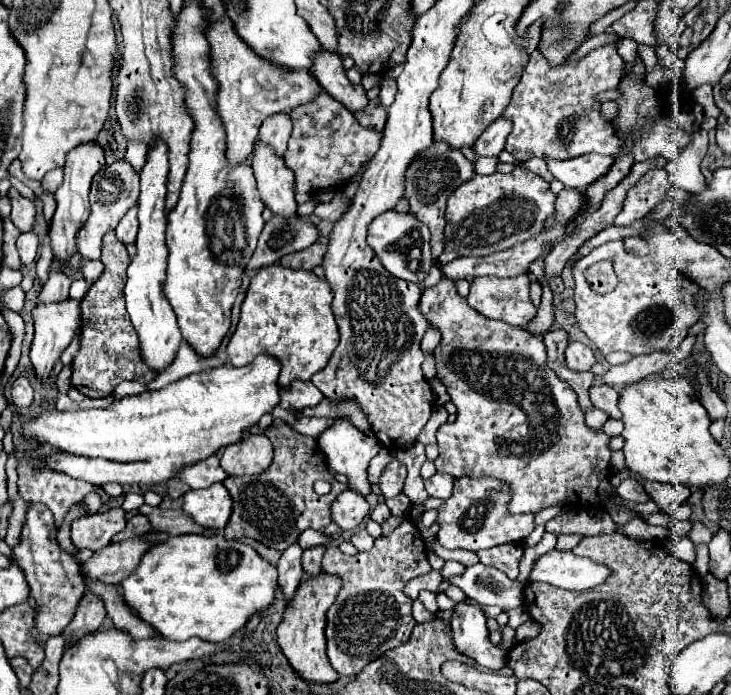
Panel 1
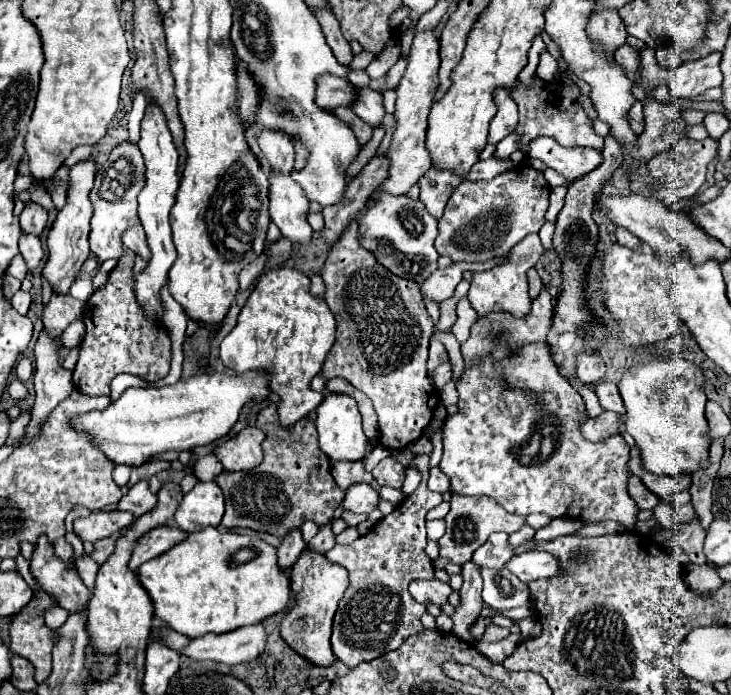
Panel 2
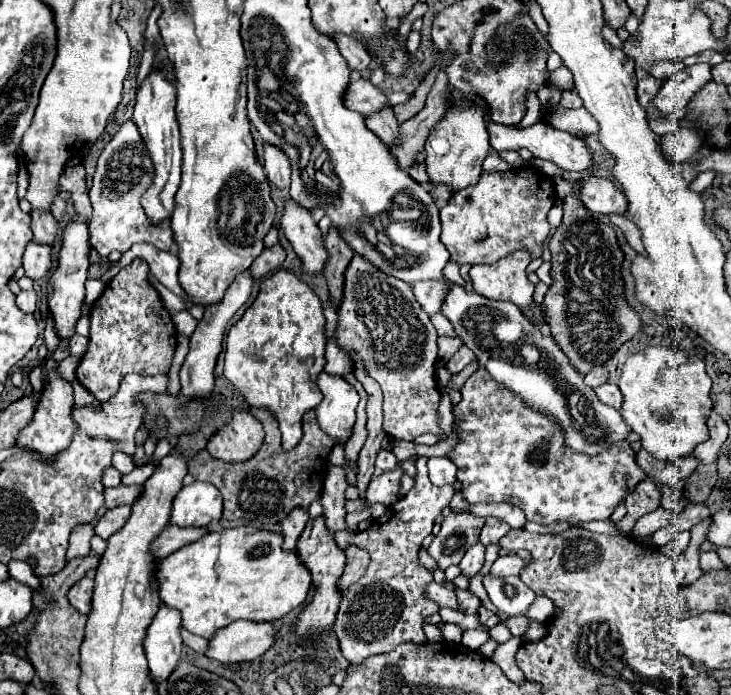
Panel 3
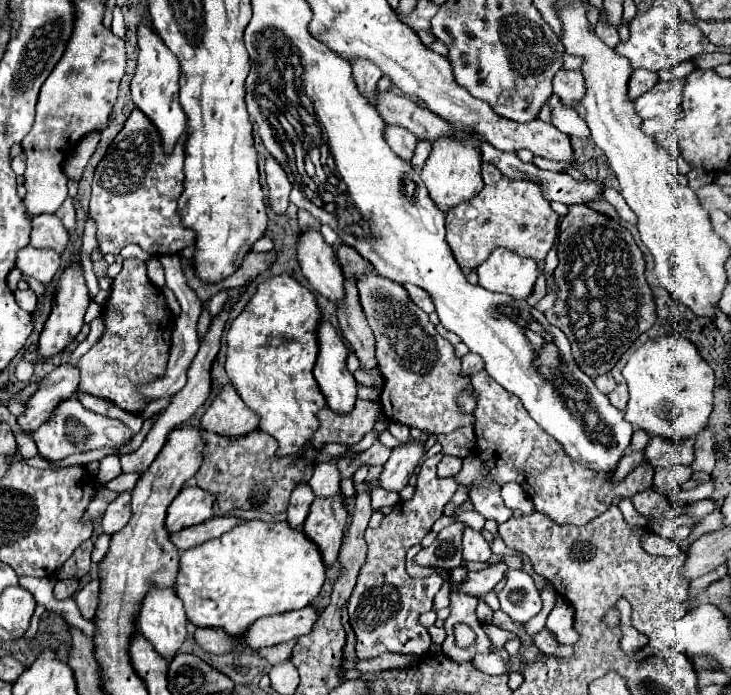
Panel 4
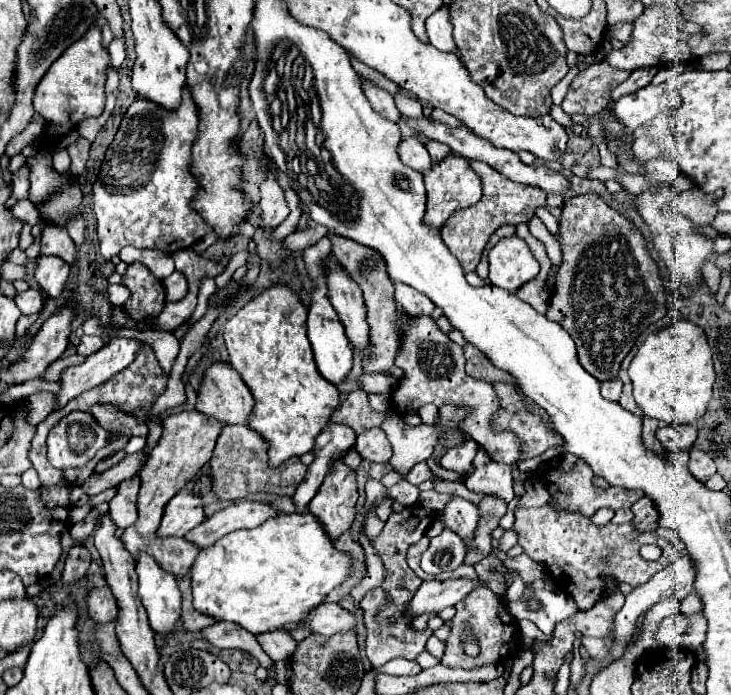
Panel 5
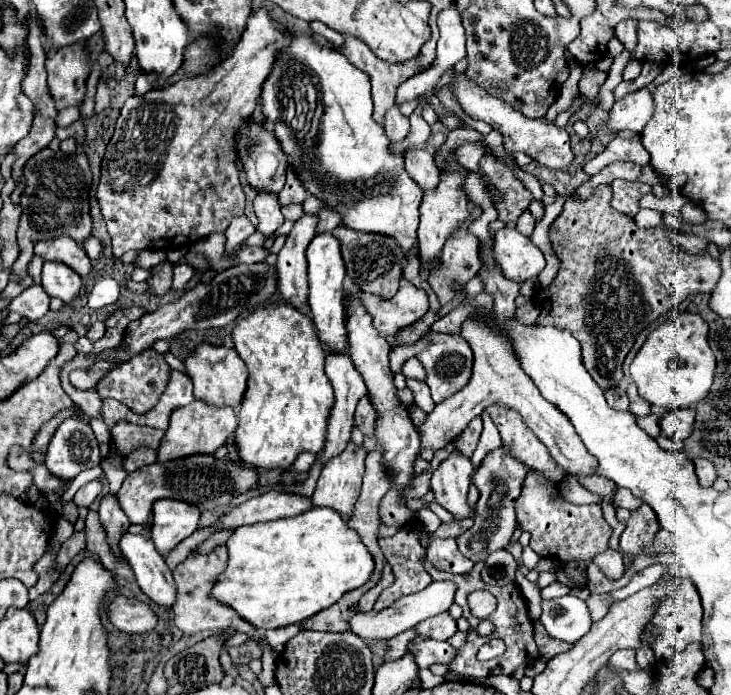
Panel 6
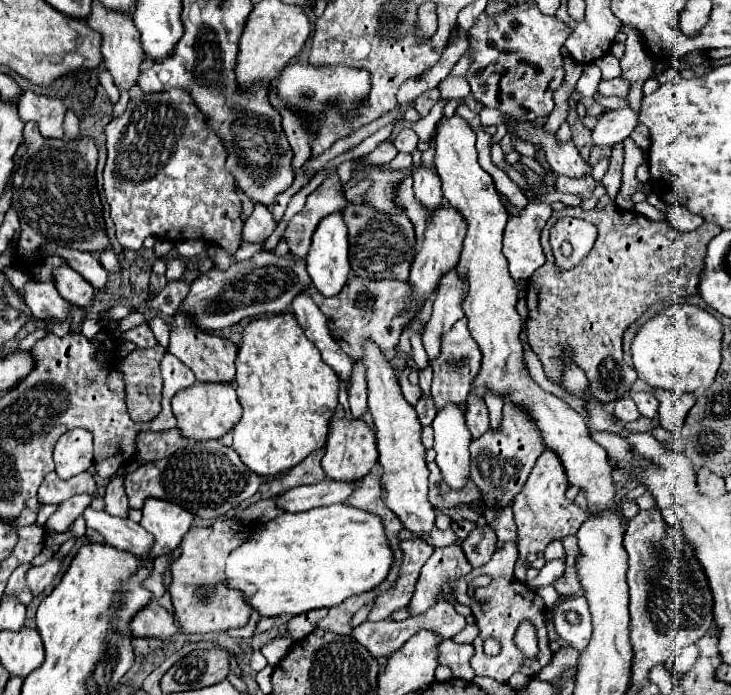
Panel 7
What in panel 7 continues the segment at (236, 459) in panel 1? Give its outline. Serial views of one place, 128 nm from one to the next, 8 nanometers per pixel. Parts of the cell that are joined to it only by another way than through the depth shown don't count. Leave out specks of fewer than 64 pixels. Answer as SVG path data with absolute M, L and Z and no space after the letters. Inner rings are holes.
M180 314L174 316L174 328L170 332L168 352L174 354L178 360L182 360L194 372L198 382L234 382L234 374L236 374L234 360L236 360L238 348L230 340L194 330L188 324L188 320L184 320L184 316Z

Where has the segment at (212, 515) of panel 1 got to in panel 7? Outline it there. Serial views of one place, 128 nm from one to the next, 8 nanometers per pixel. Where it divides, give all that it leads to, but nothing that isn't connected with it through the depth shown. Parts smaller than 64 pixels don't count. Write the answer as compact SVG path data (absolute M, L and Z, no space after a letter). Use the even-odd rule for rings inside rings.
M148 498L144 502L142 514L142 528L146 528L156 538L152 556L174 552L194 520L194 514L190 514L188 510L156 498Z

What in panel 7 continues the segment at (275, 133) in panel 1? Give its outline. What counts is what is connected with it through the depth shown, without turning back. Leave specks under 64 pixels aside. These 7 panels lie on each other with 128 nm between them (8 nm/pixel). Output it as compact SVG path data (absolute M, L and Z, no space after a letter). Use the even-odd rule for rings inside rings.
M256 202L252 216L244 224L244 240L246 242L264 242L276 230L276 226L278 226L278 222L274 220L270 208Z

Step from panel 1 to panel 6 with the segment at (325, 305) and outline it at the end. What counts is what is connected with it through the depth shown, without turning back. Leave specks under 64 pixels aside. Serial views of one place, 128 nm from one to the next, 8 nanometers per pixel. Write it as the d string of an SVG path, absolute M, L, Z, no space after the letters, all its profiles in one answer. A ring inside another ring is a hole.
M270 304L238 320L232 342L248 368L248 392L236 414L240 460L254 468L290 468L300 452L316 454L324 444L334 388L324 374L326 352L316 340L312 318L290 304Z

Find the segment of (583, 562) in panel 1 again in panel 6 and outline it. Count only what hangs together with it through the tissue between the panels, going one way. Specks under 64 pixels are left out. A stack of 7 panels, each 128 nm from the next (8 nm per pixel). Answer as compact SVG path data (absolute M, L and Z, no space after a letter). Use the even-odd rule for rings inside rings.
M442 580L442 582L432 582L430 586L426 586L424 590L416 592L416 594L408 594L404 598L400 598L398 602L394 602L390 608L386 610L370 610L370 612L356 612L350 620L348 620L348 630L358 634L364 640L390 640L396 634L414 628L418 622L438 616L442 612L446 612L450 608L450 604L454 602L454 592L456 592L456 584L450 580Z

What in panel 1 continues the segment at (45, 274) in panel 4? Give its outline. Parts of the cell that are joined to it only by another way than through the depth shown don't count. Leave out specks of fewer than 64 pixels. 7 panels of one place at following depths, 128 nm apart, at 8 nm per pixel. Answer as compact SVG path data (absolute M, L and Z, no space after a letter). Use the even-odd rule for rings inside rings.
M24 232L18 236L18 242L16 242L16 250L20 254L20 260L24 266L32 264L38 256L38 236L34 232Z

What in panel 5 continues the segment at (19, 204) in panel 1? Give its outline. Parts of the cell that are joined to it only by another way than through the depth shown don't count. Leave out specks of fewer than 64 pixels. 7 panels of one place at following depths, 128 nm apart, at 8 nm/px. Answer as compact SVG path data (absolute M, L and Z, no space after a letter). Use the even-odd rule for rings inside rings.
M46 224L46 228L42 228L40 246L42 246L42 254L60 256L68 264L74 264L76 260L76 246L64 226Z

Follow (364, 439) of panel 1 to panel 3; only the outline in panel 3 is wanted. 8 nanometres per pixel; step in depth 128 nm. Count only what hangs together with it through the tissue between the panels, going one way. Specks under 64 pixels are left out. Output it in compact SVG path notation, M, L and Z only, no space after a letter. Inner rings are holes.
M326 372L318 376L318 388L324 394L324 400L314 410L316 420L336 444L344 446L352 436L356 406L360 398L346 380L342 380L340 376L330 376Z

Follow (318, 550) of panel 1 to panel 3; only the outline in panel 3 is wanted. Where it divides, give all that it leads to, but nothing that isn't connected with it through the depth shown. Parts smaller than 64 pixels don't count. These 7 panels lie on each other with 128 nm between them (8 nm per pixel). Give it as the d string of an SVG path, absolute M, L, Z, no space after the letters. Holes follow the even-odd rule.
M332 466L326 474L326 484L324 484L324 496L322 496L322 518L326 522L328 532L338 532L346 528L344 516L344 492L346 492L346 478L344 470L338 466Z

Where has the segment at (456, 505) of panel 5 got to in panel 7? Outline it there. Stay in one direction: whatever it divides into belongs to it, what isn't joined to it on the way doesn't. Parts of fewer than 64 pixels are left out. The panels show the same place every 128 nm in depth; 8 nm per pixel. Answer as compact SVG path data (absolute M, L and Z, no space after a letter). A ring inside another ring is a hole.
M456 404L444 406L436 414L432 428L436 464L444 476L444 482L452 490L460 490L470 478L470 436L464 424L462 408Z

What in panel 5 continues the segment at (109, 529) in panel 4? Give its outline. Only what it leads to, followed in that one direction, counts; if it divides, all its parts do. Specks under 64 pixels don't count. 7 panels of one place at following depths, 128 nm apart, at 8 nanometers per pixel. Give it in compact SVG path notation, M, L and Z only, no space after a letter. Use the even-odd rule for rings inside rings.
M134 476L132 480L126 480L118 486L118 494L108 502L110 518L116 528L128 528L136 522L138 510L136 510L136 498L140 490L140 478Z

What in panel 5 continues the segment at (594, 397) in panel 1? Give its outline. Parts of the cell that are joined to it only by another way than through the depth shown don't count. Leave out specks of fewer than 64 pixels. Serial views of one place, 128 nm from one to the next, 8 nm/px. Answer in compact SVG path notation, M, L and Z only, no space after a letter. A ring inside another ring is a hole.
M626 382L626 384L624 384L624 388L622 388L622 396L618 398L618 404L620 404L624 410L628 410L628 412L638 414L638 410L636 410L636 402L632 400L632 382Z

